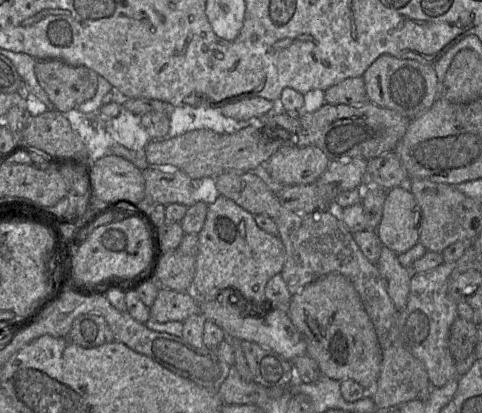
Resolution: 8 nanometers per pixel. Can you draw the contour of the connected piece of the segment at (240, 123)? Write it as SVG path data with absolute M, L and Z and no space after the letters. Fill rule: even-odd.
M182 106L171 107L168 113L169 118L169 133L168 137L175 137L193 130L207 129L217 134L232 134L250 125L258 125L260 129L260 120L251 118L249 120L236 120L231 117L225 117L221 113L219 107L204 107L204 106Z

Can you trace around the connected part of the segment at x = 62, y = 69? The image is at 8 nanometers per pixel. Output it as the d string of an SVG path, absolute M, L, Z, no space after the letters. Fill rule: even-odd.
M37 60L34 72L55 110L66 113L91 99L97 90L98 74L85 66L71 66L61 60Z

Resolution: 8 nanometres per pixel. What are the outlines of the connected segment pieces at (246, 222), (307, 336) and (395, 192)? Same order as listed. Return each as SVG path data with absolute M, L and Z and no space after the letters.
M220 196L217 198L217 200L210 204L208 206L208 211L205 219L205 223L203 225L202 230L198 233L198 252L195 256L195 262L196 262L196 271L194 275L194 279L192 282L192 292L197 297L199 301L211 301L218 297L218 295L226 290L226 289L232 289L234 291L233 294L236 294L236 292L239 294L239 296L244 299L244 303L246 305L255 304L255 305L264 305L265 302L265 287L268 283L268 281L275 275L280 274L282 272L282 269L284 267L286 261L286 250L285 247L281 241L281 239L278 236L271 235L262 229L260 229L254 219L254 216L249 213L248 211L244 210L242 207L237 205L234 201L224 197Z
M330 273L308 284L292 295L288 316L306 342L306 355L316 361L322 376L339 382L354 380L366 389L367 393L375 387L381 370L381 348L361 298L347 277L339 273Z
M398 186L387 191L381 221L375 232L382 246L395 254L405 253L419 242L421 210L407 186Z

